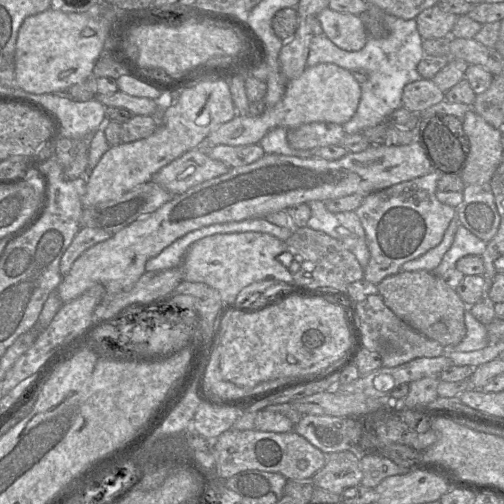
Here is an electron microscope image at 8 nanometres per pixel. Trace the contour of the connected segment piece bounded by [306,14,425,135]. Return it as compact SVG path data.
M390 14L381 16L386 28L387 35L383 38L368 37L366 45L359 51L345 51L337 47L324 34L314 35L310 41L309 54L306 62L307 67L312 67L321 63L332 63L350 72L354 70L364 70L368 76L365 83L360 85L360 102L353 117L344 123L345 134L361 133L364 129L383 124L387 117L396 109L402 106L402 93L405 85L420 80L422 77L417 71L417 65L425 56L422 50L422 38L418 32L415 19L404 20Z

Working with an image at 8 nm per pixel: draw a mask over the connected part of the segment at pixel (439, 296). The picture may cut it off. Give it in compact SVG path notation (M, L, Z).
M400 271L387 276L378 285L378 293L387 307L417 332L442 346L455 346L466 335L464 315L466 304L455 289L450 288L433 271Z

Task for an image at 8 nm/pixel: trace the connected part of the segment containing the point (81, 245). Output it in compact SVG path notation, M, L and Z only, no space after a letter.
M81 227L61 257L59 269L62 277L69 273L73 263L84 251L108 240L113 234L99 228Z

